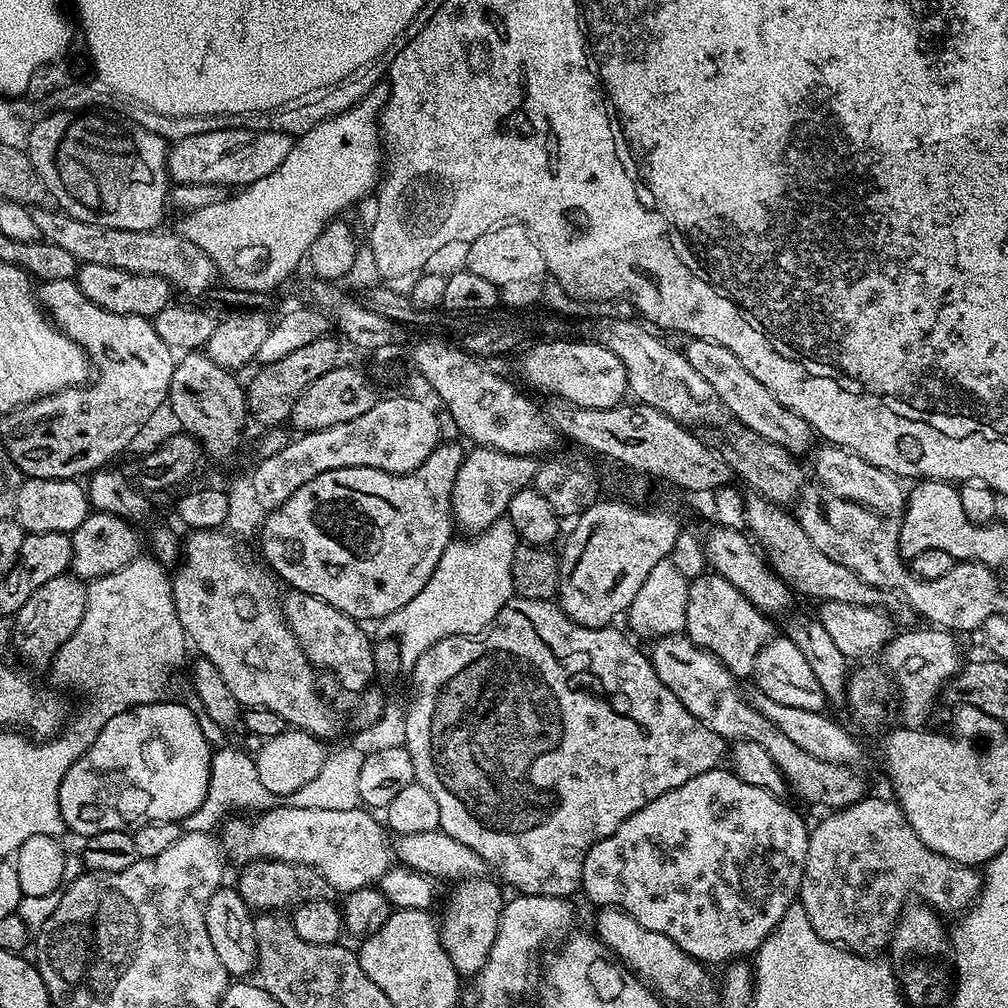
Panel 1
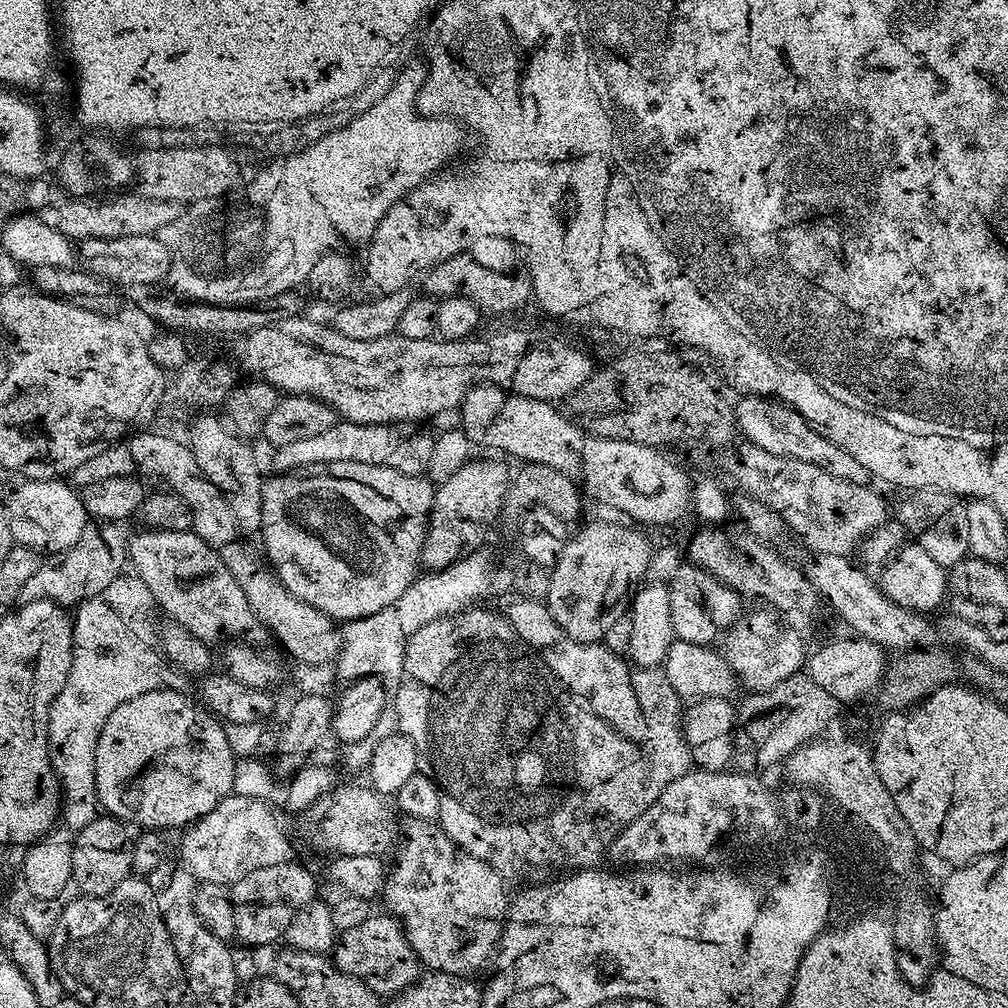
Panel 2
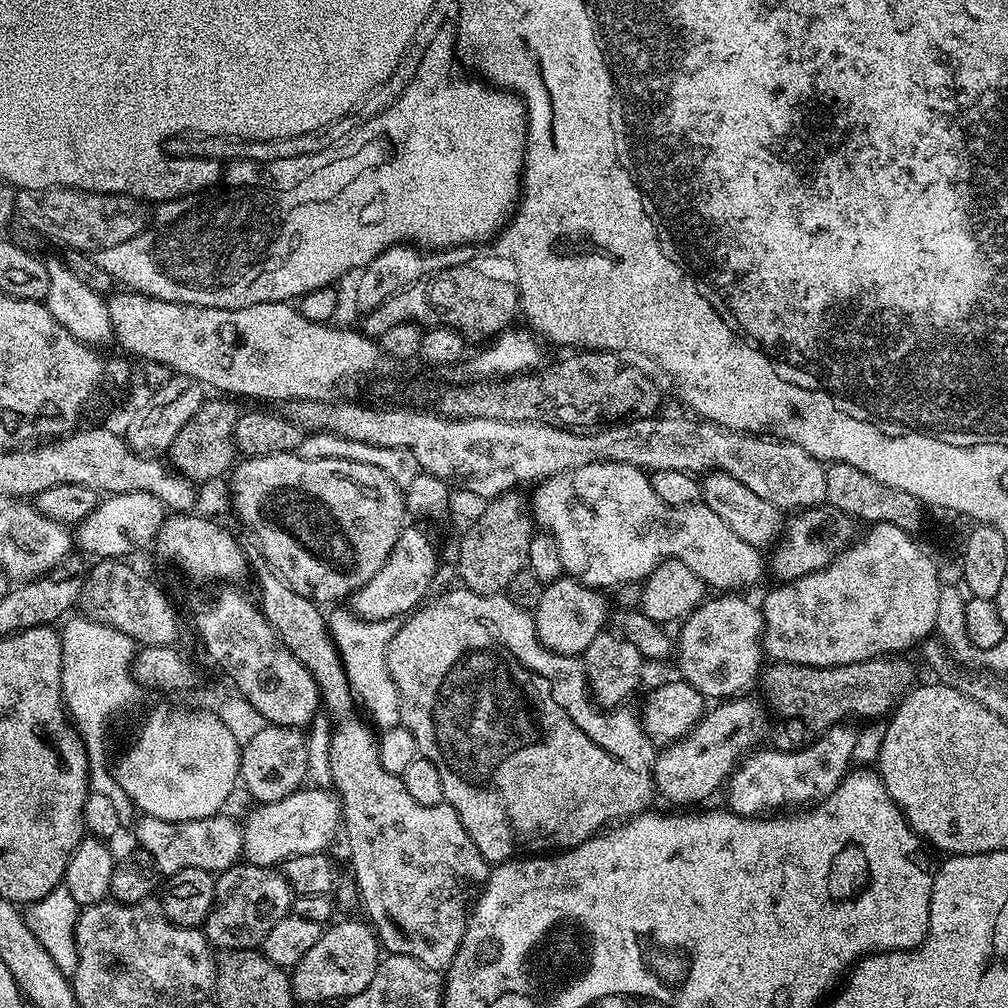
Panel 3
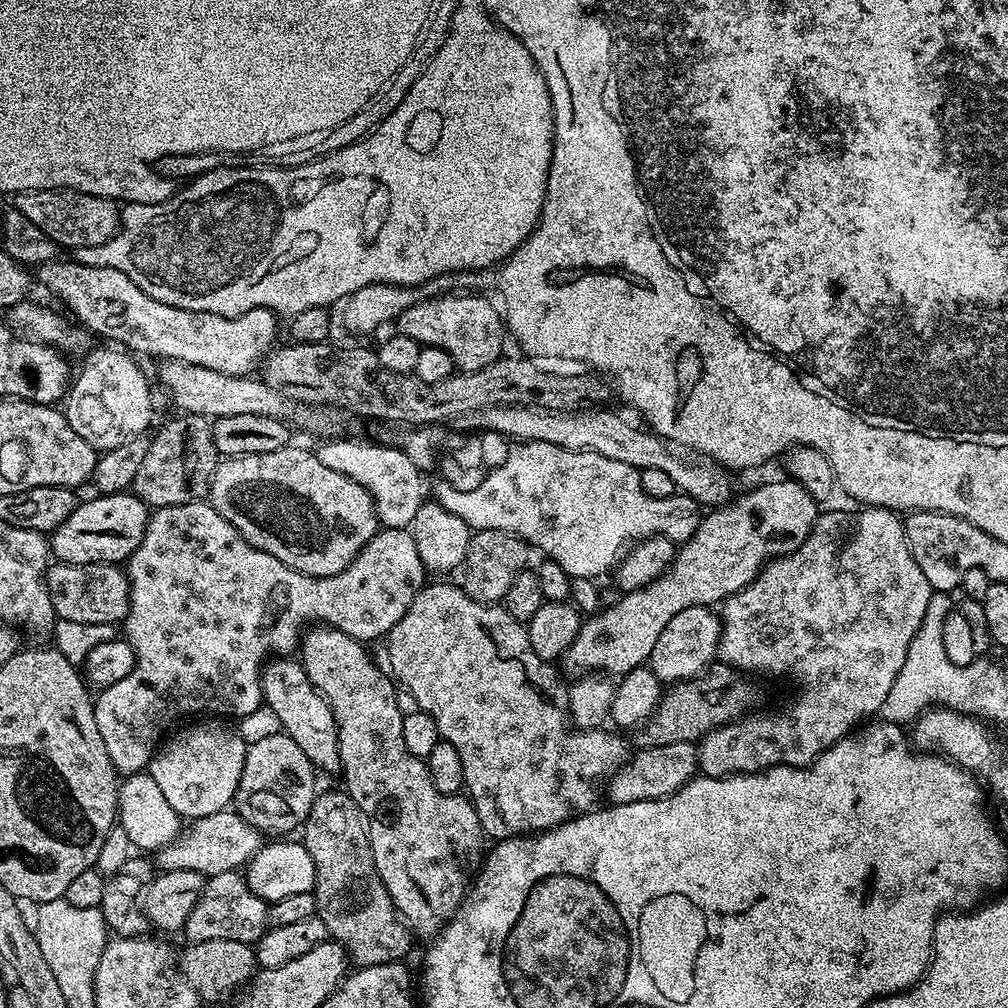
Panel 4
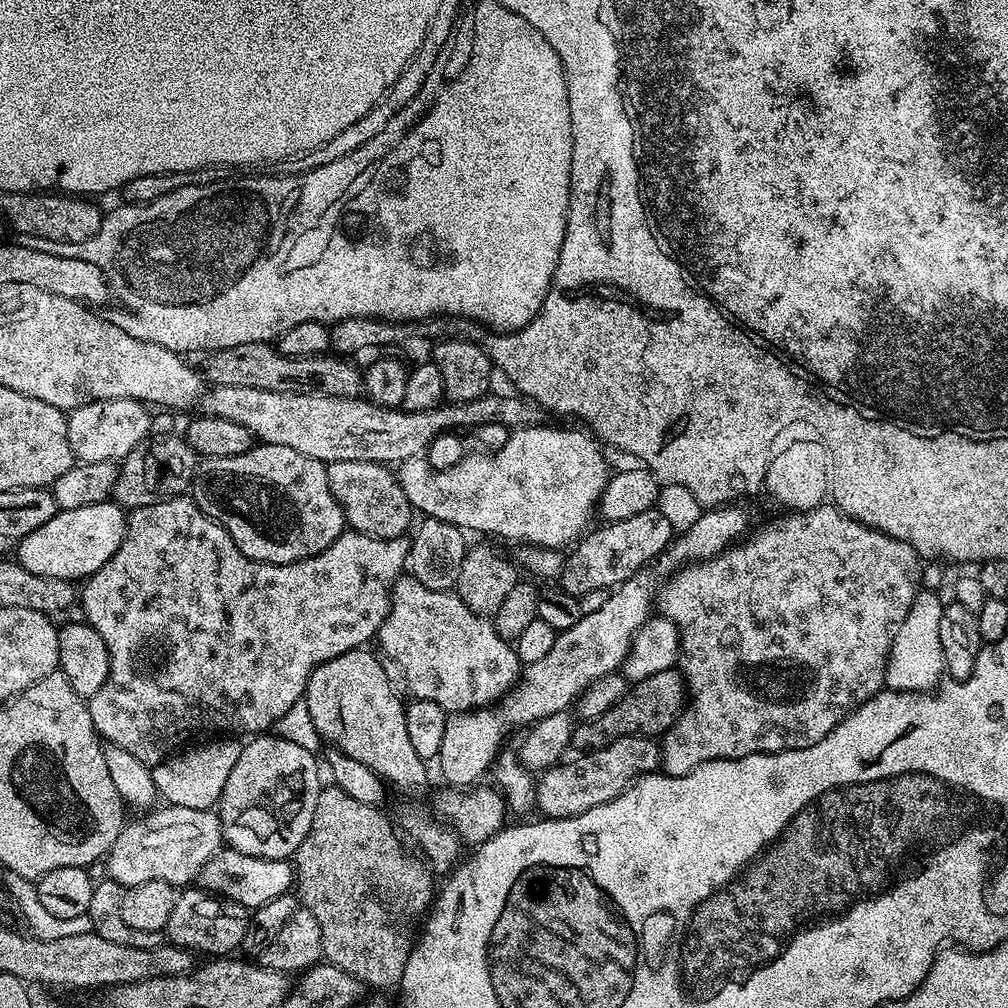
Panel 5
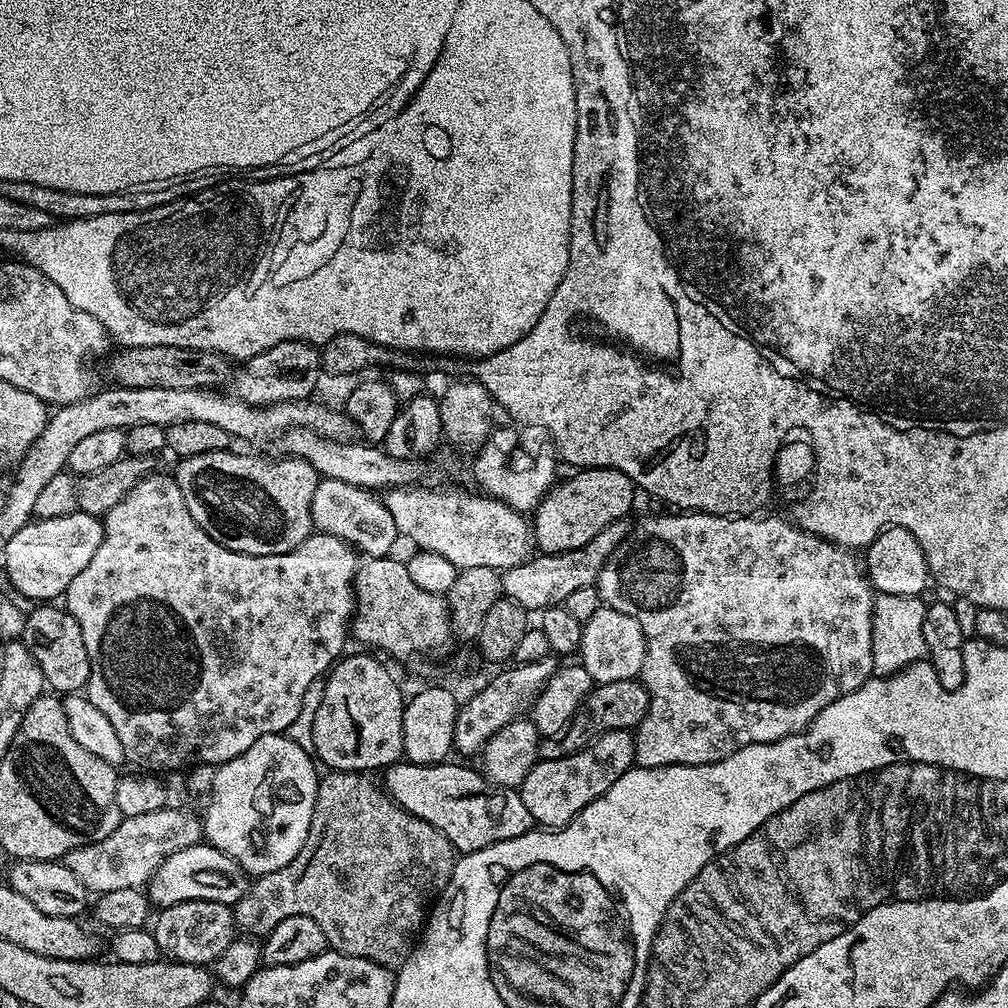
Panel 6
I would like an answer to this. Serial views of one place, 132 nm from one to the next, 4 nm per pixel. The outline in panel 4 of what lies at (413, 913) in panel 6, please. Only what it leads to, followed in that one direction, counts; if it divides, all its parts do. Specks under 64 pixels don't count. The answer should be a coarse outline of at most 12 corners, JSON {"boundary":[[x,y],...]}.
{"boundary":[[321,791],[302,825],[314,912],[356,968],[413,933],[374,866],[368,820]]}

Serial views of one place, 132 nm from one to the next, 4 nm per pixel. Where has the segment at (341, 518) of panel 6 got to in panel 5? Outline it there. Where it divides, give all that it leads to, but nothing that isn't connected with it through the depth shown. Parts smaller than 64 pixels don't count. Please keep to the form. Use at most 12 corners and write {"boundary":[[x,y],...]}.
{"boundary":[[327,465],[351,531],[379,540],[413,527],[389,465]]}

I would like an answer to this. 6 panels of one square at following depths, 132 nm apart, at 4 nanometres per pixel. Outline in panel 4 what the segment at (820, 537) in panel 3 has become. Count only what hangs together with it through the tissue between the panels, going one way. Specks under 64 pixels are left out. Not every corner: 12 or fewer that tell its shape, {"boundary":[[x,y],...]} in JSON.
{"boundary":[[772,480],[716,506],[667,572],[581,623],[569,677],[647,665],[806,542],[818,502]]}

